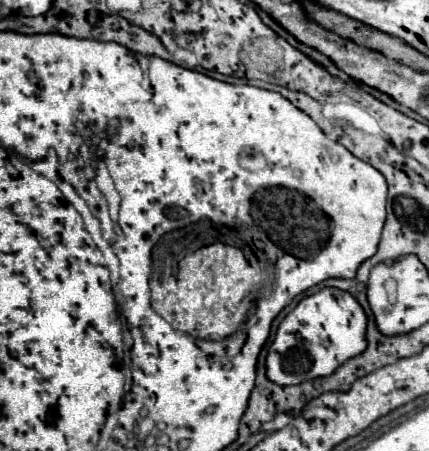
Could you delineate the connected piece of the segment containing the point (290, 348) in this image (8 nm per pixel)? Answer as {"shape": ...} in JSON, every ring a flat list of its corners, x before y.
{"shape":[[324,288,312,296,306,296,278,326,266,358,266,376,282,386,300,384,318,376,330,376,346,360,366,350,364,332,366,314,348,292]]}

